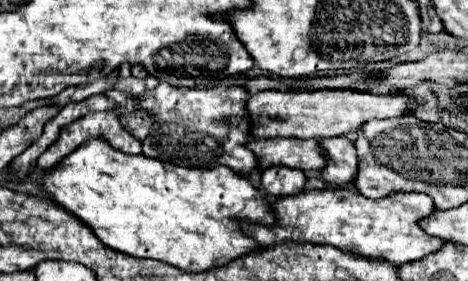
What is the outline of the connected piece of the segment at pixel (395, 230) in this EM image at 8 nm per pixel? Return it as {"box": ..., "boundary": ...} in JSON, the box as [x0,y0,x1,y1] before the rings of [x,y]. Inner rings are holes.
{"box":[245,189,443,265],"boundary":[[[323,189],[281,197],[273,207],[277,207],[277,227],[245,227],[245,231],[249,231],[253,239],[259,239],[259,243],[265,247],[289,241],[333,245],[361,257],[381,257],[393,265],[403,265],[423,259],[439,251],[443,245],[441,239],[429,237],[419,227],[419,221],[435,211],[433,199],[429,199],[425,193],[397,193],[375,201],[351,189]]]}

